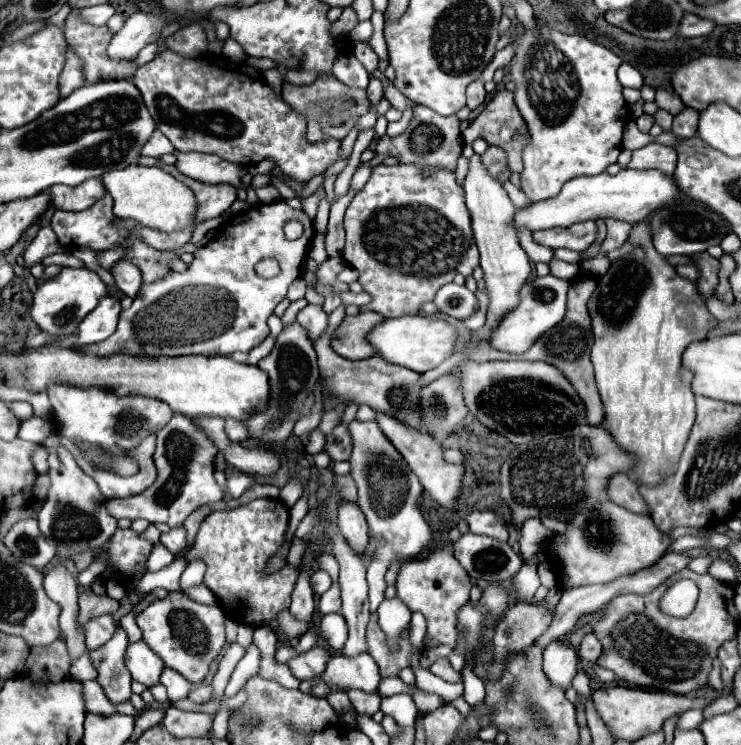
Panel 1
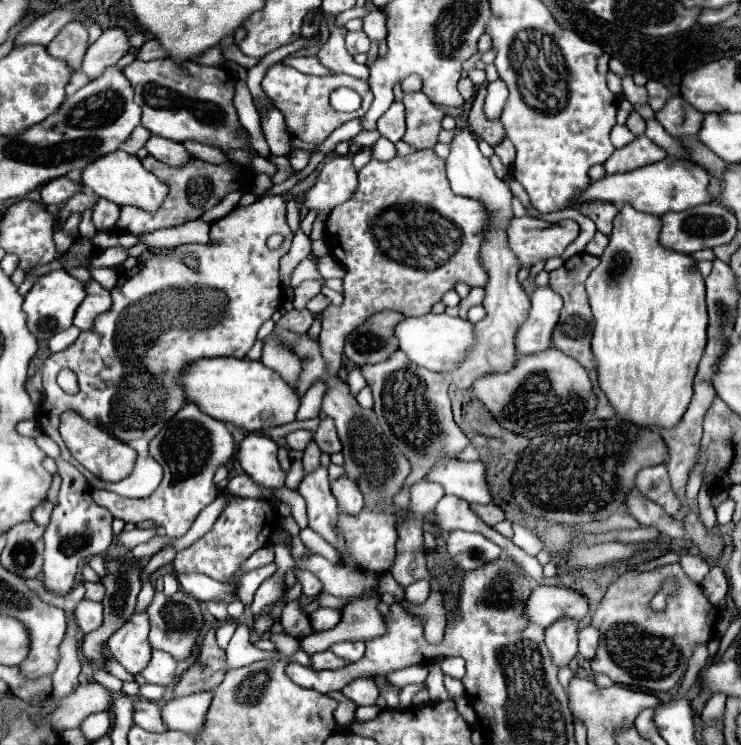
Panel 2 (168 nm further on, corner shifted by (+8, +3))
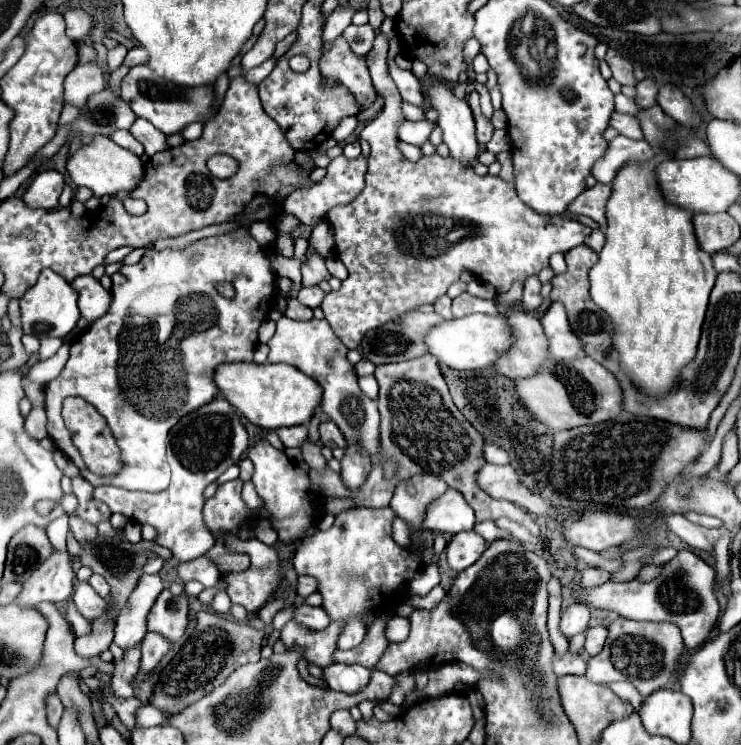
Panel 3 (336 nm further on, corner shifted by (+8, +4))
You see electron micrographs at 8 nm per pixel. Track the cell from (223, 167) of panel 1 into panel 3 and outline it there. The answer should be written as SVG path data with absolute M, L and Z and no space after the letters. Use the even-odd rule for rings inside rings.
M136 118L136 122L130 126L130 132L146 148L148 156L154 156L156 152L162 152L162 150L168 148L166 136L144 118Z

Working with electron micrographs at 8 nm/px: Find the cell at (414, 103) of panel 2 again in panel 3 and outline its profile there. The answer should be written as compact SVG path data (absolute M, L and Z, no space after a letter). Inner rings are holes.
M394 58L388 60L388 66L390 66L390 76L392 76L392 80L396 82L396 86L400 90L402 100L410 102L410 104L416 104L416 106L422 106L424 94L422 94L422 86L420 86L418 78L410 70L398 68Z

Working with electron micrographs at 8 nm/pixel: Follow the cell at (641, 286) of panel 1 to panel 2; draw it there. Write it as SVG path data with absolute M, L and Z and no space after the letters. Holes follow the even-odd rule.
M620 209L614 219L610 243L600 257L600 265L586 281L588 301L596 321L592 335L592 355L598 367L598 383L606 393L616 417L648 429L672 429L680 423L692 399L692 379L706 347L708 313L704 301L704 277L696 271L690 255L664 249L658 243L660 219L636 209Z

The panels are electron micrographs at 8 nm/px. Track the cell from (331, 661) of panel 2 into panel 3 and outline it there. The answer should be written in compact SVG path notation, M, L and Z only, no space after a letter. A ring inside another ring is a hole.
M380 614L376 616L376 620L372 622L372 626L368 628L364 642L352 650L338 650L336 652L336 662L346 662L346 664L360 664L366 668L374 668L376 662L380 660L380 656L386 652L388 648L388 638L386 638L386 624L392 618L392 614Z

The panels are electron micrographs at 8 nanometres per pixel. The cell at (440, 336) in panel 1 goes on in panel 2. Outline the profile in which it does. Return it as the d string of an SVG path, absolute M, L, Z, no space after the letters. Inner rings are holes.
M428 313L422 317L406 317L404 321L400 321L394 327L394 337L398 339L400 351L404 351L412 363L430 371L448 373L448 369L452 369L452 365L456 365L456 361L464 357L464 349L472 345L472 323L460 317L450 317L446 313Z

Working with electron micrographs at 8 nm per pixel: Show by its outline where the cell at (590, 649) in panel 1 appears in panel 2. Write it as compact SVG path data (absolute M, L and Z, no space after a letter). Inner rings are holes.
M588 625L578 631L578 655L584 659L592 659L598 647L598 629Z

